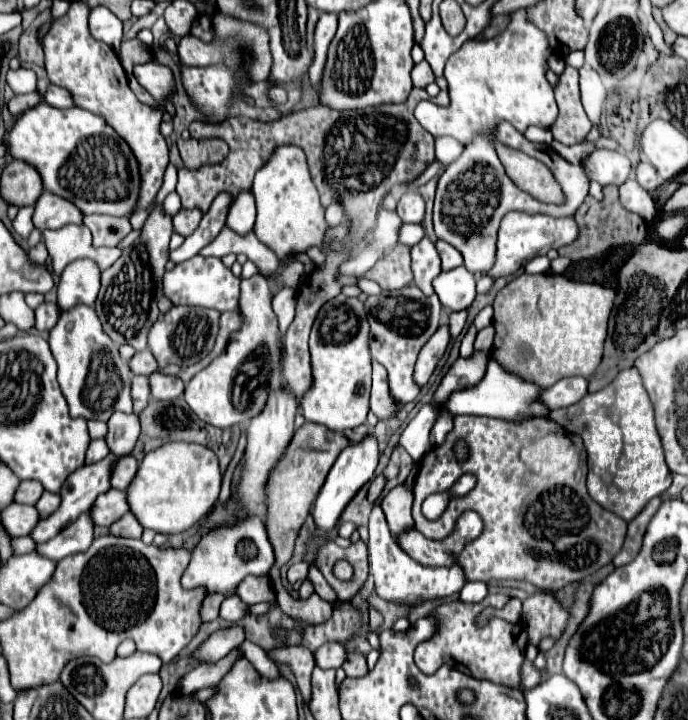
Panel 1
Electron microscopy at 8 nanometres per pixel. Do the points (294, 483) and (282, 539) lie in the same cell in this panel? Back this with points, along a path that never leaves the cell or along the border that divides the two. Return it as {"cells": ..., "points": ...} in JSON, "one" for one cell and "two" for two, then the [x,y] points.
{"cells":"one","points":[[281,511]]}

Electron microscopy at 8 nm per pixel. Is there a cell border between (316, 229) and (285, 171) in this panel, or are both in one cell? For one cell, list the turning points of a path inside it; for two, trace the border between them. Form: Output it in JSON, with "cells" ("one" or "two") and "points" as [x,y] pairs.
{"cells":"one","points":[[308,228],[301,190]]}

